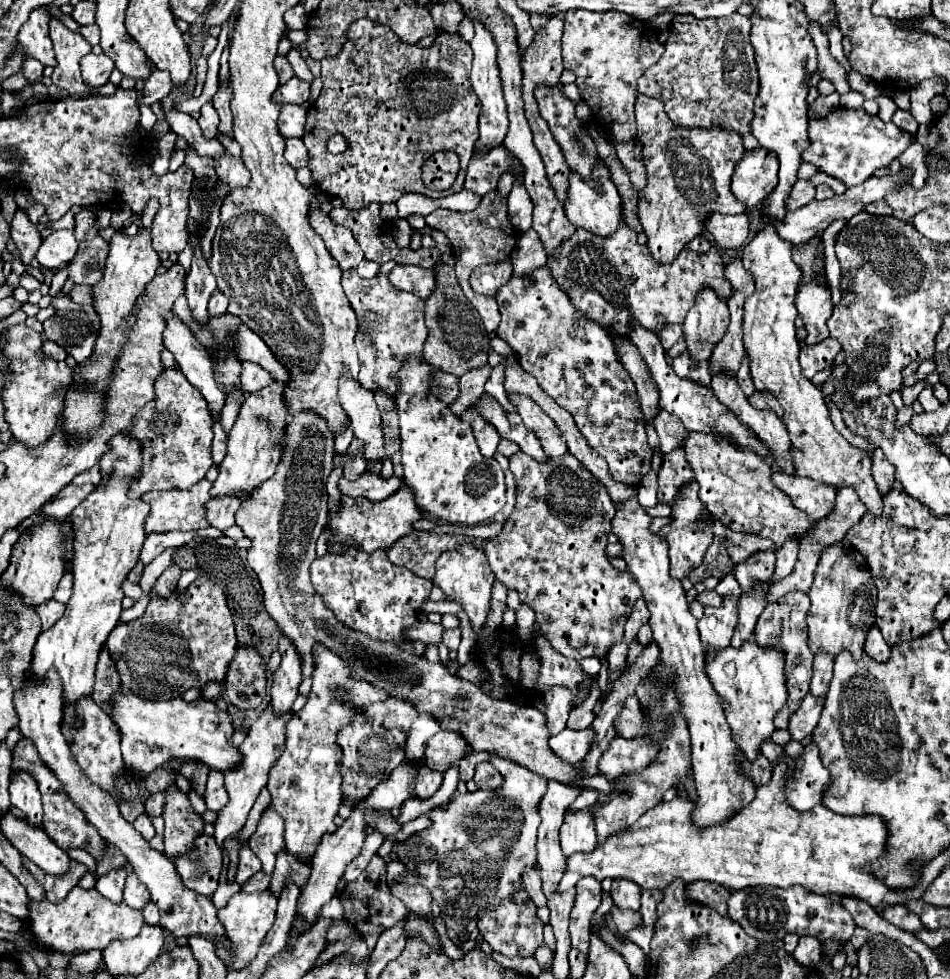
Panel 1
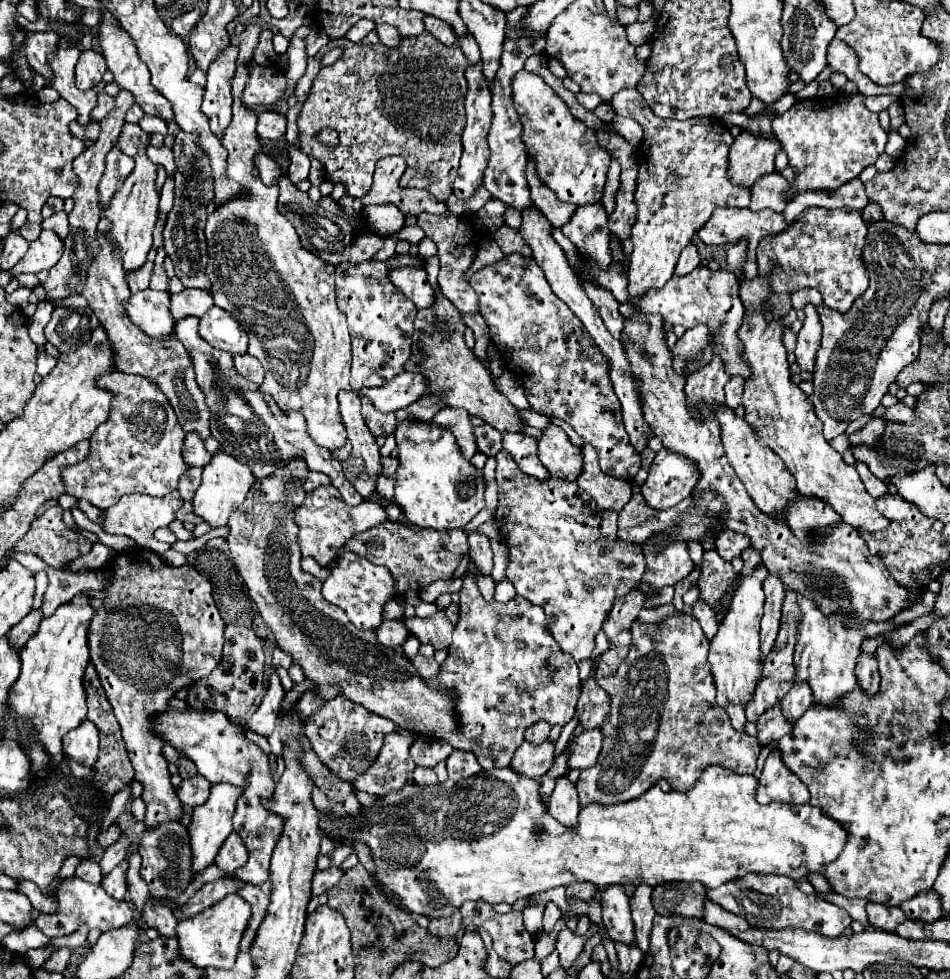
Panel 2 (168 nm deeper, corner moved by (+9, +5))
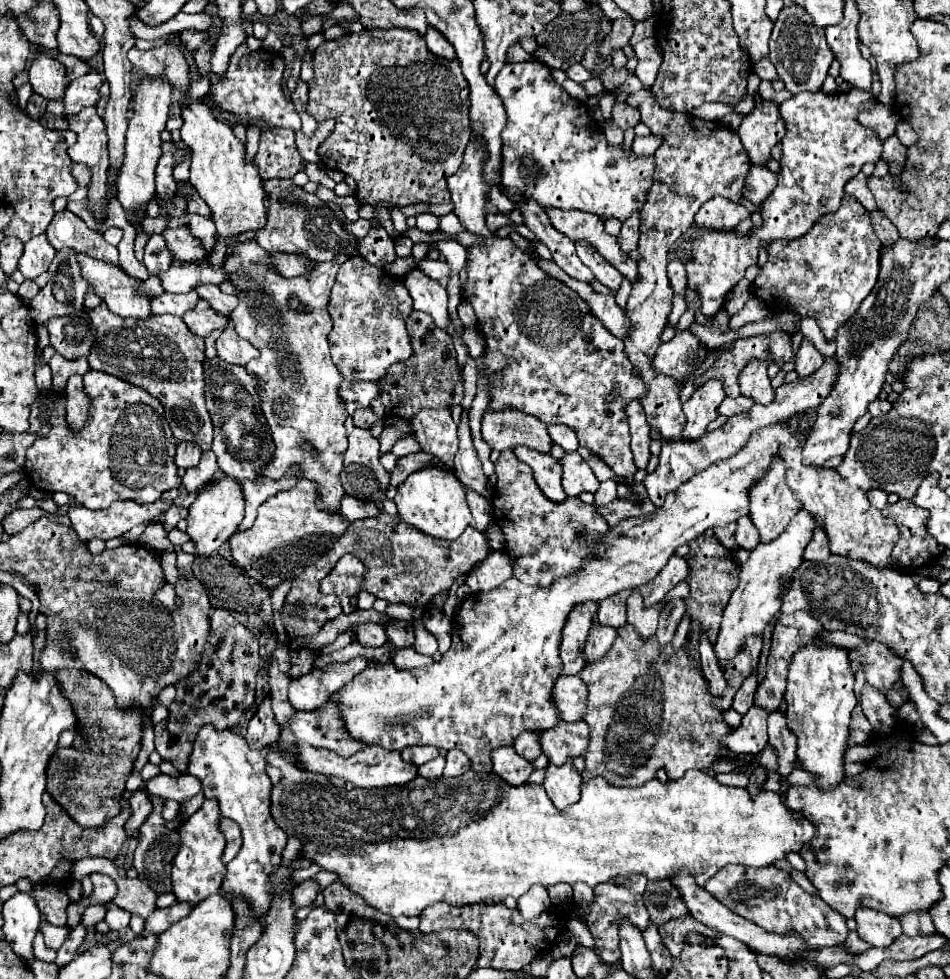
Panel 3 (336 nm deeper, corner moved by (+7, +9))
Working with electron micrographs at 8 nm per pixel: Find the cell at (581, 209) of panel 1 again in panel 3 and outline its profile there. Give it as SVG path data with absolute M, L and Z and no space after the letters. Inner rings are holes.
M577 245L577 255L593 271L593 275L613 295L617 295L617 291L621 287L621 281L623 281L623 275L613 265L607 265L607 261L603 261L603 257L599 257L599 253L595 253L595 249L591 249L591 245Z

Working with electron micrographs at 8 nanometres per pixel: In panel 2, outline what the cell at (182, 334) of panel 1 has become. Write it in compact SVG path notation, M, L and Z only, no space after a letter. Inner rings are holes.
M153 289L133 293L127 303L127 313L149 337L169 339L175 335L175 321L169 311L169 293L157 293Z

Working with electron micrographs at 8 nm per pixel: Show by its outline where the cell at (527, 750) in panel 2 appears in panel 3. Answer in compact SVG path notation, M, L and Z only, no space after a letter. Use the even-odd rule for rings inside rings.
M499 747L491 753L493 773L503 777L509 785L521 785L527 783L529 773L533 773L533 767L529 761L523 761L511 747Z

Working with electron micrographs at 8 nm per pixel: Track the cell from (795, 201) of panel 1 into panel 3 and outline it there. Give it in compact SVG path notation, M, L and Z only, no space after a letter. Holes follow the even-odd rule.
M751 165L749 173L745 177L743 195L755 207L759 207L761 201L771 195L771 189L775 189L775 181L777 181L777 173L769 171L765 165Z

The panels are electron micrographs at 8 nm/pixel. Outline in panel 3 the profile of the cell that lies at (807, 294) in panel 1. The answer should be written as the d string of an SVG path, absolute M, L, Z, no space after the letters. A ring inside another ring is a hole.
M803 339L797 355L795 355L795 371L799 377L807 377L811 373L815 373L819 369L819 365L823 365L825 357L813 347L813 343L809 339Z

